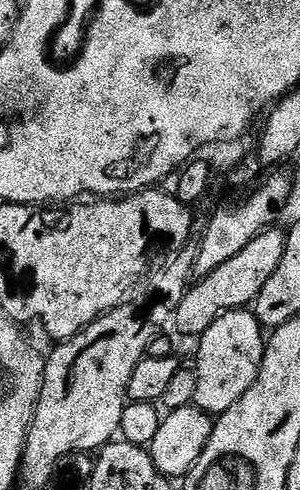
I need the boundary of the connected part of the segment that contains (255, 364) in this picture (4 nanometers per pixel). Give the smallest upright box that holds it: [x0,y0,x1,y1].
[193,309,266,417]

